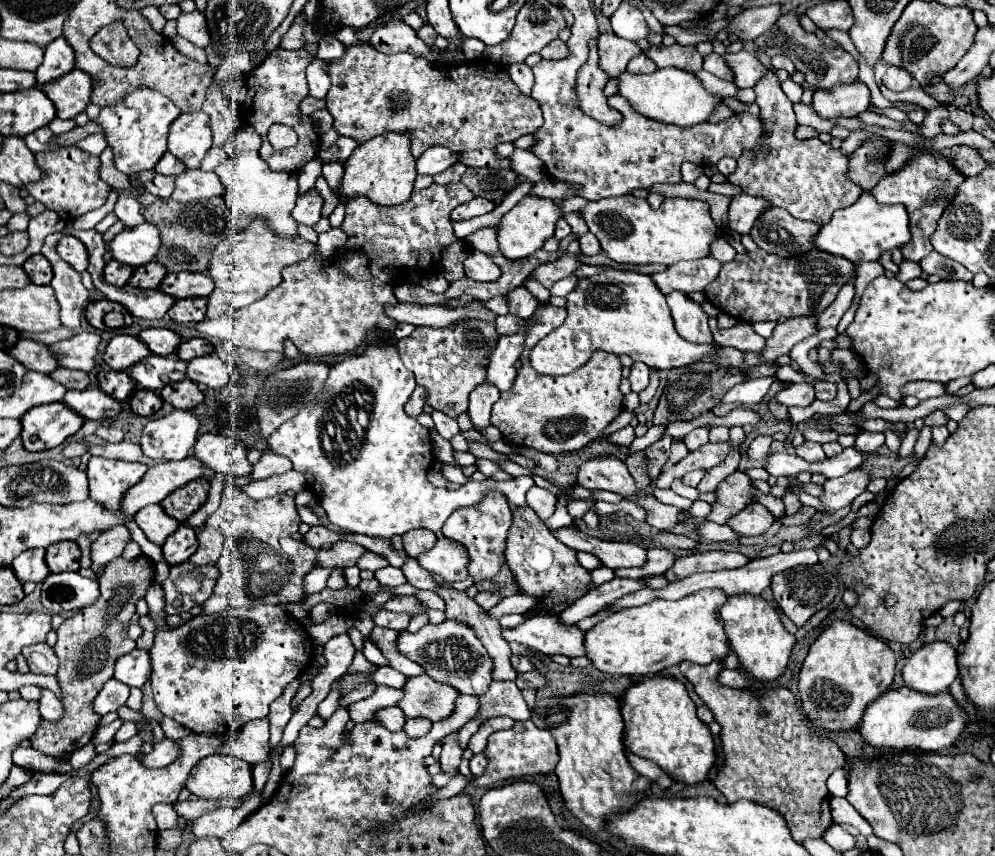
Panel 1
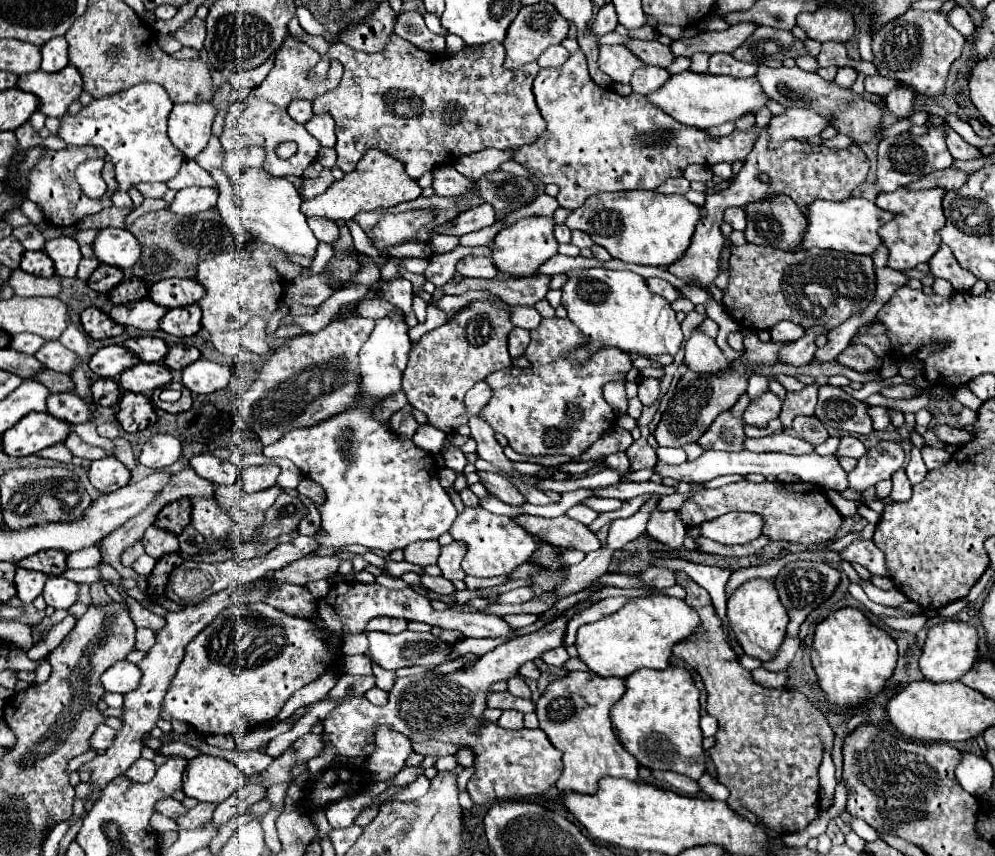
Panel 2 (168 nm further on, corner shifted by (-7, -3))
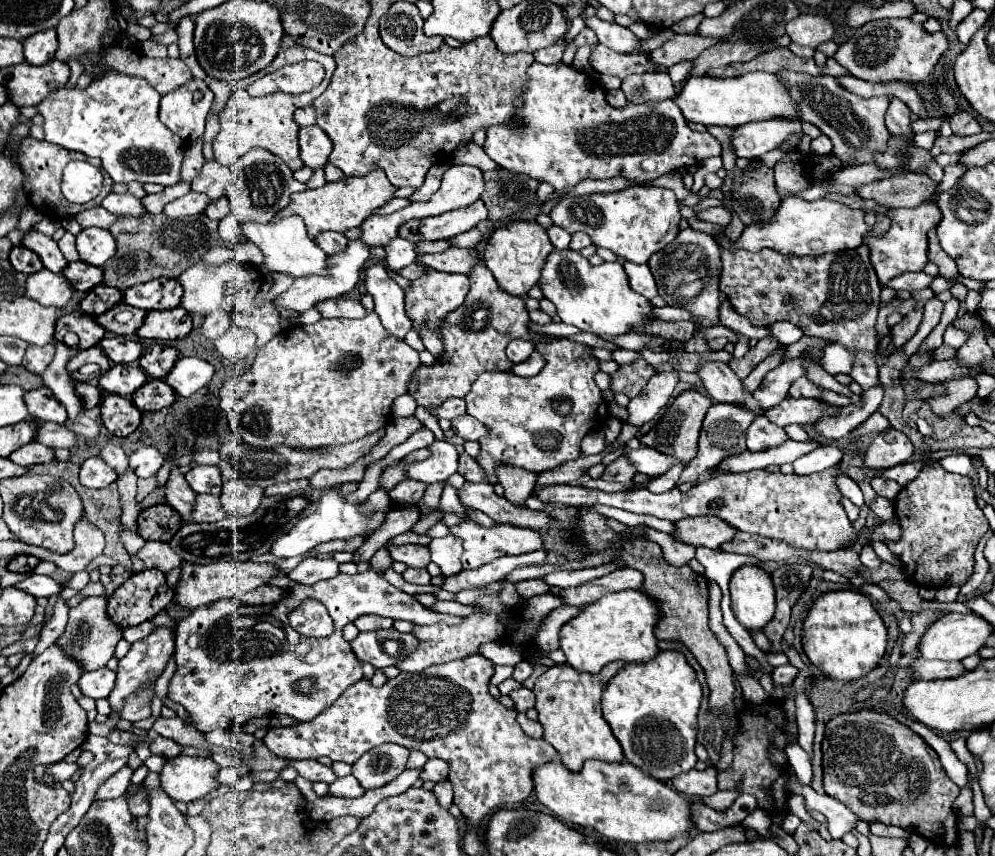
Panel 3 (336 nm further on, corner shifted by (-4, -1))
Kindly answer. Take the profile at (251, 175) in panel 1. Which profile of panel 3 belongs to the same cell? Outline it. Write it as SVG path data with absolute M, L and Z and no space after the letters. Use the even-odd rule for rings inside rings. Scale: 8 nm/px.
M286 217L286 219L278 219L276 223L266 223L266 225L244 223L242 233L246 235L248 241L258 245L260 251L264 253L264 263L260 265L262 275L282 273L292 279L306 277L306 275L326 275L326 255L308 237L304 221L300 217Z

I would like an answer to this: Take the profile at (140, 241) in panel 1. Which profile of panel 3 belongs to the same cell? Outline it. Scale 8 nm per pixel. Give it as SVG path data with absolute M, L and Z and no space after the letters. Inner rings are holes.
M86 227L76 235L76 251L88 265L102 267L116 253L116 241L106 229Z

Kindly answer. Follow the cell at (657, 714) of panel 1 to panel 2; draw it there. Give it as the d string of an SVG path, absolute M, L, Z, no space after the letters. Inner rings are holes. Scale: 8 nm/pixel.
M669 667L663 671L639 669L625 681L625 695L611 709L611 721L623 747L639 761L639 765L649 769L669 769L691 779L699 779L705 773L705 751L703 733L699 727L699 689L695 687L691 675L683 667Z

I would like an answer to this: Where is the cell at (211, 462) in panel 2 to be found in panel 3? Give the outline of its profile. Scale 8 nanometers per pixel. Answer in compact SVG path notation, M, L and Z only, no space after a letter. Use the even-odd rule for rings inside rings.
M194 465L192 471L186 473L186 481L192 487L192 491L196 493L212 493L212 495L220 495L222 491L222 475L220 469L210 465Z

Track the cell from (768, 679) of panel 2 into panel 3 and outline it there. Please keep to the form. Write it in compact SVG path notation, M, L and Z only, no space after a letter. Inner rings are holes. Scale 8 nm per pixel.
M788 663L788 665L776 667L772 679L774 679L774 683L778 683L778 685L792 685L794 679L798 677L798 673L800 673L800 671Z

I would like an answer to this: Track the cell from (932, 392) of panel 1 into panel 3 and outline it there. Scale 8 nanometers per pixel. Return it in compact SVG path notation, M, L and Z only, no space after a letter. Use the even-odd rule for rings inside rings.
M866 245L852 251L824 253L820 257L780 255L770 249L758 253L742 249L734 253L722 251L720 291L726 293L740 315L758 327L790 321L808 337L820 337L856 351L850 377L862 389L870 389L878 383L878 365L874 361L878 341L874 325L880 307L880 289L882 285L872 269Z

